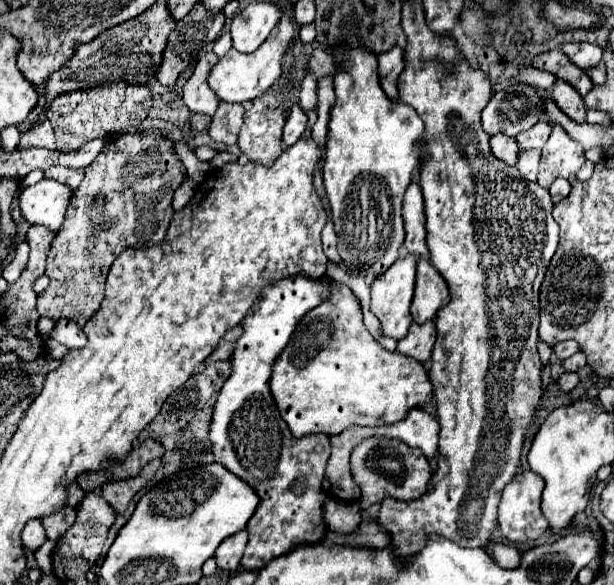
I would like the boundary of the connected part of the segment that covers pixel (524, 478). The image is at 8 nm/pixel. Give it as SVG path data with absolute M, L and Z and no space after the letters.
M523 471L521 475L515 475L511 483L505 485L499 501L499 529L509 543L525 545L525 543L537 541L549 529L549 521L545 521L541 511L543 487L545 487L545 481L533 471Z

